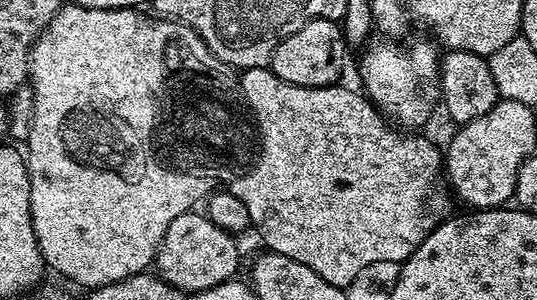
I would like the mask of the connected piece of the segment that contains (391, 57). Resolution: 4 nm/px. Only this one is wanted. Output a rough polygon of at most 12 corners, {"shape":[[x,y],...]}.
{"shape":[[390,38],[363,47],[361,87],[399,129],[422,130],[440,52]]}

